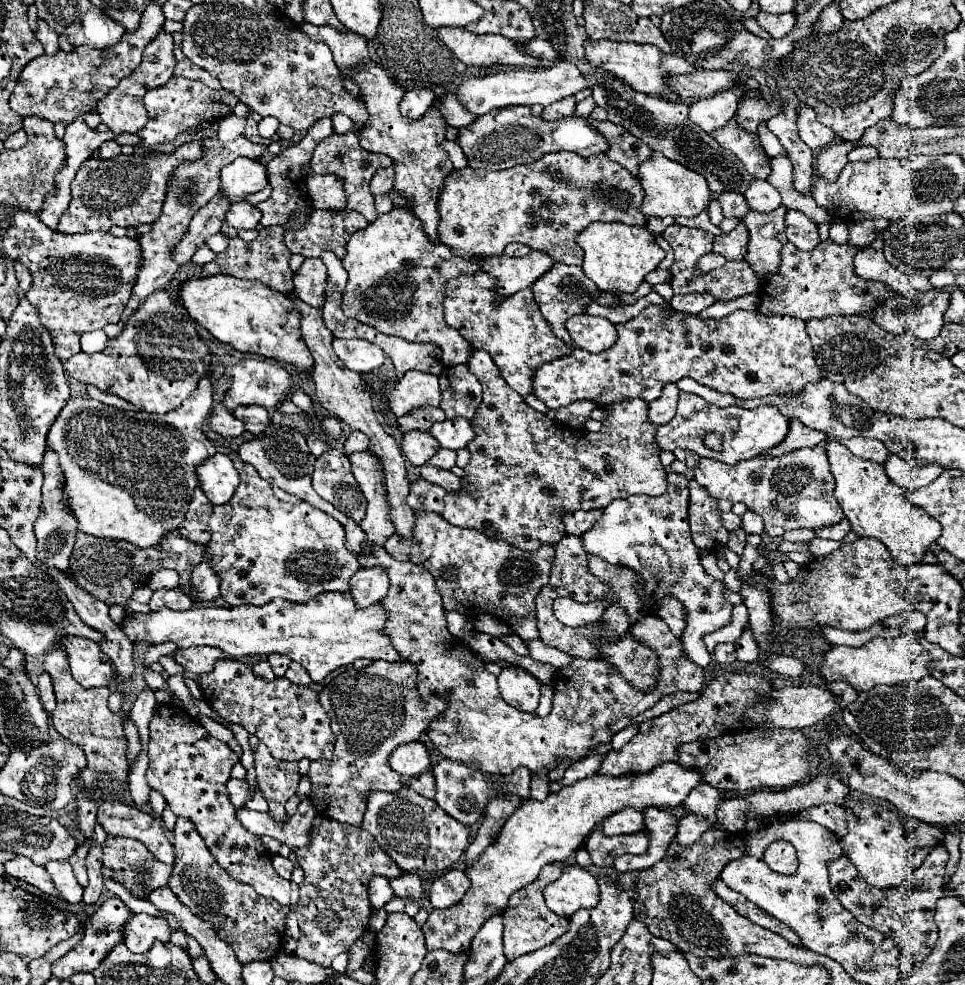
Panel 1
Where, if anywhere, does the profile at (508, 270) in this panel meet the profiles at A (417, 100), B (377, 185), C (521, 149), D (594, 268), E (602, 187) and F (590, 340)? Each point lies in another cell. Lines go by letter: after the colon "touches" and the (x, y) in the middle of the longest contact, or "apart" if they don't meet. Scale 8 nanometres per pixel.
A: apart
B: apart
C: apart
D: apart
E: touches (545, 253)
F: apart

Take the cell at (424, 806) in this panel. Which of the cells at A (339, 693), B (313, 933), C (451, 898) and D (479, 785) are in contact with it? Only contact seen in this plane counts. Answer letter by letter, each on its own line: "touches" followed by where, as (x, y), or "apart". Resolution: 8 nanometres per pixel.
A: touches (381, 791)
B: touches (381, 847)
C: touches (446, 871)
D: touches (449, 814)

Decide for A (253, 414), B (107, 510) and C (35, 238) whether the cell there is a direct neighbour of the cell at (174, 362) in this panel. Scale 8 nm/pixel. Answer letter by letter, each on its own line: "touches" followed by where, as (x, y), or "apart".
A: apart
B: touches (183, 400)
C: touches (72, 356)

